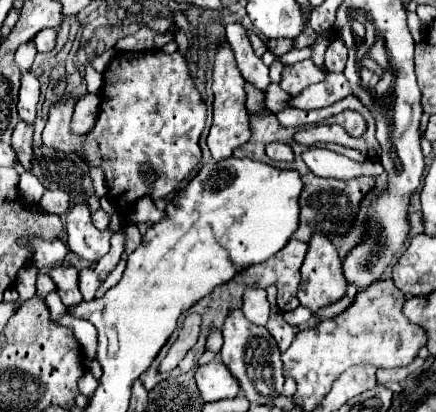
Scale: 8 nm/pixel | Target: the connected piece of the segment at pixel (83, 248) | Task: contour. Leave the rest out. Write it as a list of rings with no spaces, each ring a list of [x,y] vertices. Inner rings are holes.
[[[75,204],[67,218],[67,244],[69,248],[87,262],[97,262],[103,258],[110,249],[110,228],[100,231],[91,224],[91,210],[87,204]]]

